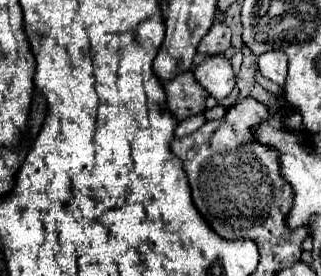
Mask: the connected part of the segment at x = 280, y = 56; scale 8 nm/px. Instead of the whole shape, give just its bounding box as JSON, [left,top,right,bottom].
[257,50,287,84]

